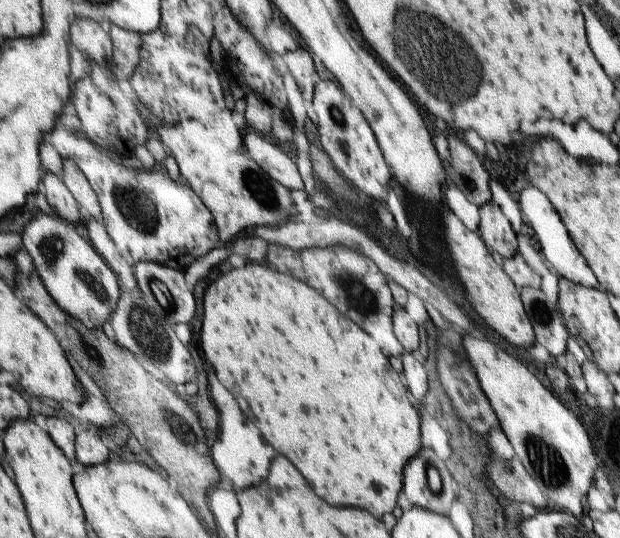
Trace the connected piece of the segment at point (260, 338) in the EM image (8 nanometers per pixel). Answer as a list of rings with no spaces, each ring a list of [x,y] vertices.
[[[250,260],[243,268],[235,268],[224,273],[211,284],[211,287],[206,288],[204,308],[203,326],[201,326],[203,354],[211,364],[219,382],[237,398],[237,402],[241,404],[241,410],[251,422],[255,422],[263,438],[279,454],[283,454],[285,458],[291,458],[291,462],[295,462],[295,466],[299,466],[299,470],[307,474],[307,482],[311,482],[311,486],[315,486],[315,490],[319,490],[319,494],[323,494],[323,498],[327,498],[331,506],[339,504],[339,506],[365,508],[365,510],[371,510],[371,514],[375,514],[377,519],[382,519],[387,512],[393,513],[393,508],[397,506],[397,494],[401,492],[401,484],[405,484],[403,468],[406,468],[411,458],[418,457],[421,450],[421,438],[419,438],[421,422],[419,422],[419,414],[409,402],[407,388],[401,374],[393,370],[387,356],[383,356],[383,352],[367,338],[367,334],[357,324],[349,322],[349,318],[343,316],[333,304],[329,304],[317,290],[295,280],[292,275],[281,274],[277,270]]]

